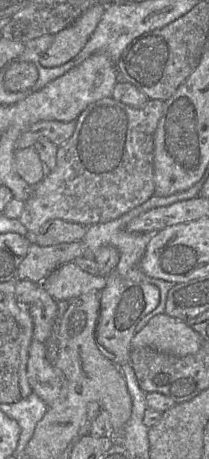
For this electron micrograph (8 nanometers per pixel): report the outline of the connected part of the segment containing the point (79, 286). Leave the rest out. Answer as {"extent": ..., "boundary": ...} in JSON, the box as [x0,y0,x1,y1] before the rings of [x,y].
{"extent":[41,261,107,301],"boundary":[[[72,261],[50,273],[41,285],[56,301],[69,301],[88,292],[101,292],[106,283],[107,276],[89,274]]]}

